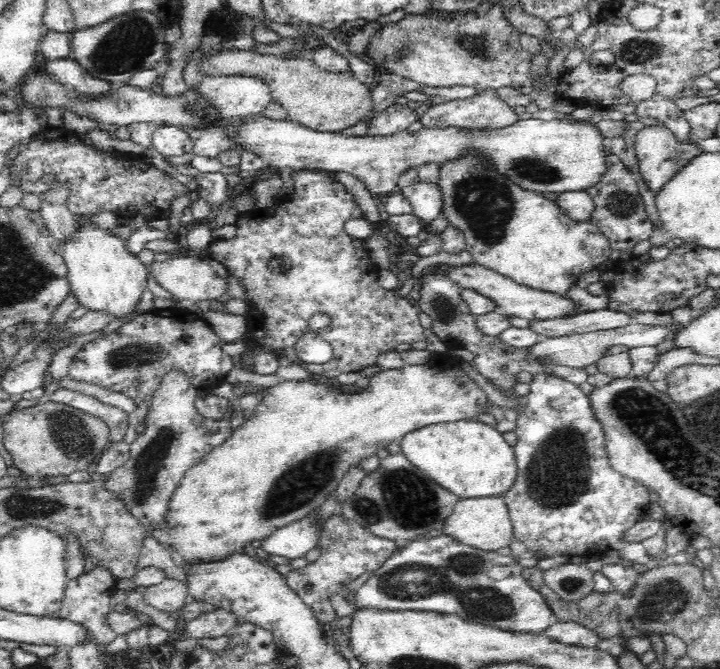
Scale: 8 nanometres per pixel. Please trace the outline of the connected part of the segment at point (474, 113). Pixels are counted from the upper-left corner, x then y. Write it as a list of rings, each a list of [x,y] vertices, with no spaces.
[[[477,88],[467,98],[434,104],[420,118],[423,125],[466,125],[466,127],[499,127],[518,119],[514,108],[504,101],[495,88]]]

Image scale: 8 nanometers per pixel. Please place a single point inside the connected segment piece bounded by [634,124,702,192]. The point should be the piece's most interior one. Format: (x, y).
(660, 153)

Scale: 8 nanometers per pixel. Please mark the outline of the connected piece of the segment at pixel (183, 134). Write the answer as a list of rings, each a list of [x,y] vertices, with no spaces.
[[[162,126],[154,131],[151,148],[162,156],[178,156],[193,150],[193,140],[190,133],[177,126]]]

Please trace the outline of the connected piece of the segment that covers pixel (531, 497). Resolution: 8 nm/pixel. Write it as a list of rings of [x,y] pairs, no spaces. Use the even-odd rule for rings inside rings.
[[[534,376],[531,390],[526,396],[528,403],[518,417],[515,433],[517,442],[514,452],[518,467],[516,484],[503,499],[514,528],[514,541],[526,546],[526,555],[542,560],[554,556],[578,556],[592,558],[606,552],[618,552],[625,562],[658,566],[662,561],[648,556],[641,542],[630,542],[626,534],[639,520],[648,515],[652,506],[650,487],[642,480],[626,477],[610,463],[606,449],[606,433],[600,419],[594,413],[589,396],[578,387],[555,376]]]

